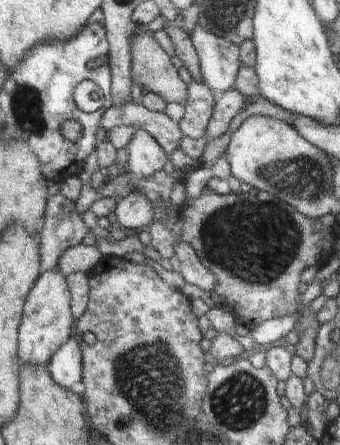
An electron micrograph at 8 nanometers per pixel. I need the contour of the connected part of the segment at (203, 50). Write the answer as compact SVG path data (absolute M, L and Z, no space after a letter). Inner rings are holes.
M198 24L188 34L199 58L204 84L213 94L234 88L242 65L239 46L214 36Z

